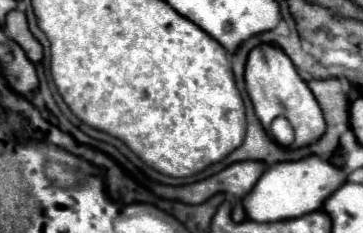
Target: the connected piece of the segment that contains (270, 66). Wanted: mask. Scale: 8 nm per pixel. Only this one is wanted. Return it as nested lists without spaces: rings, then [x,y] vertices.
[[[260,45],[260,47],[252,49],[248,63],[246,63],[244,77],[246,77],[246,91],[254,103],[256,117],[260,119],[260,123],[266,131],[270,129],[270,123],[282,115],[294,127],[294,133],[296,133],[294,145],[296,147],[312,145],[324,135],[326,121],[324,121],[322,109],[318,107],[318,101],[314,99],[306,81],[298,75],[294,63],[290,63],[290,59],[286,59],[286,55],[282,55],[282,51],[278,51],[278,47]]]

